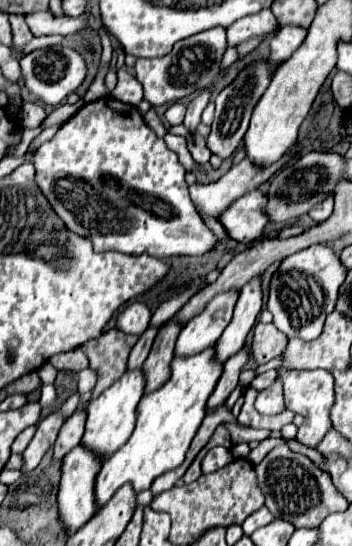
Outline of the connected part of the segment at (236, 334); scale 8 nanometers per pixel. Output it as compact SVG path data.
M256 277L250 283L246 283L244 289L240 291L232 321L228 323L222 337L214 345L216 351L214 359L218 363L226 363L234 353L238 353L244 347L246 337L256 323L260 307L262 307L262 289L260 289L260 279Z

